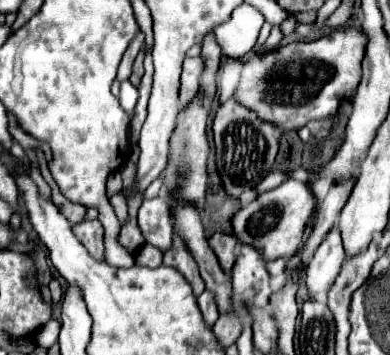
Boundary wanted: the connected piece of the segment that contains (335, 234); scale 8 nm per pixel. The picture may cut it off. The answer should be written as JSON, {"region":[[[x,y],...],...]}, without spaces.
{"region":[[[332,228],[306,268],[306,288],[312,298],[322,298],[330,290],[334,278],[338,278],[344,258],[346,252],[342,246],[342,236],[336,228]]]}

